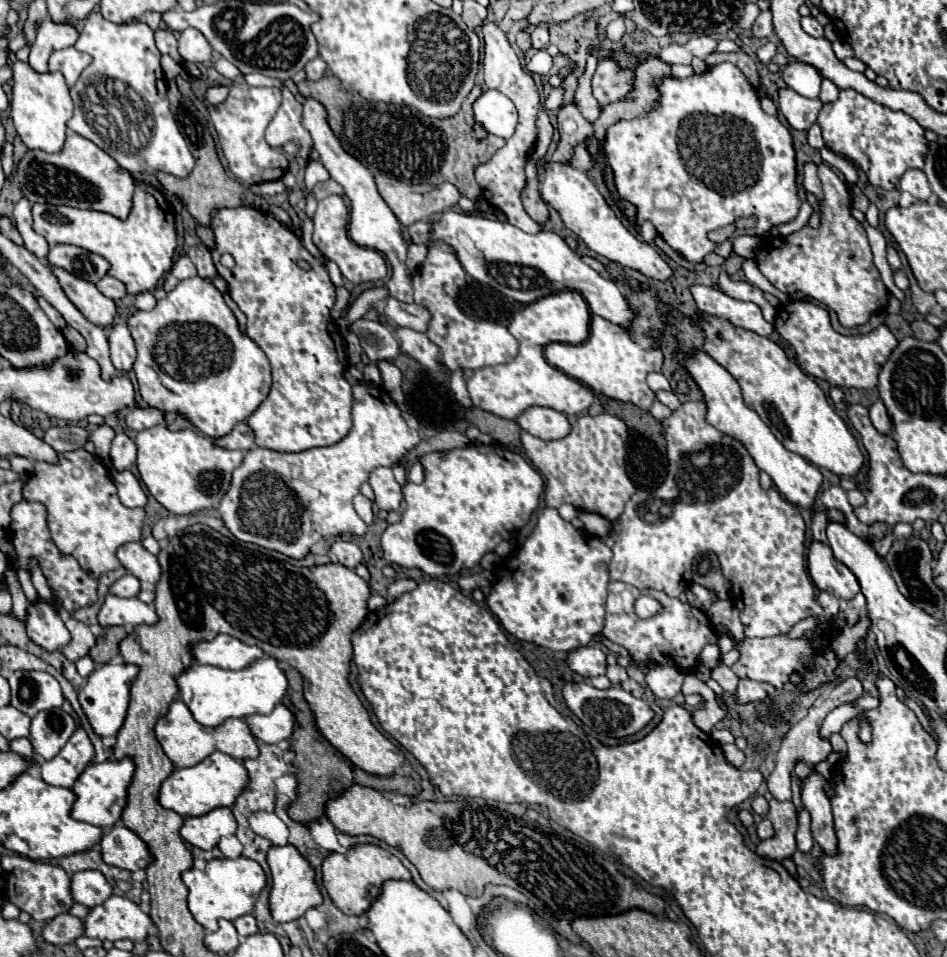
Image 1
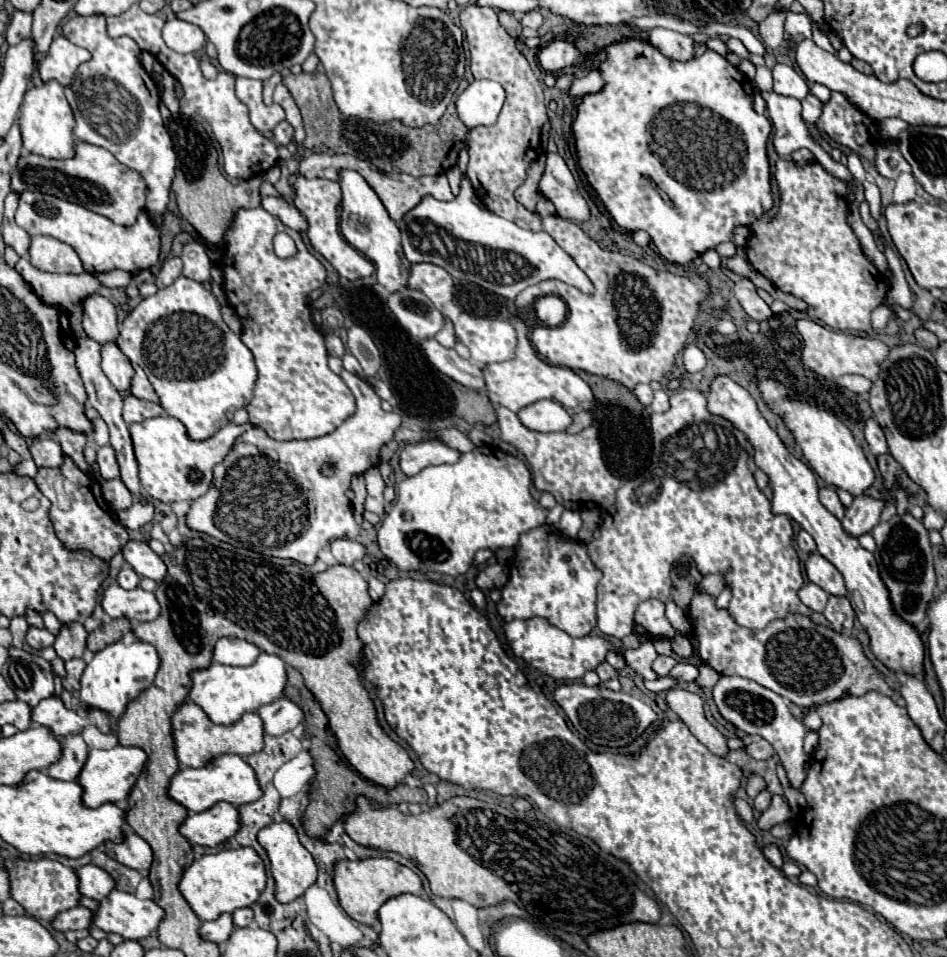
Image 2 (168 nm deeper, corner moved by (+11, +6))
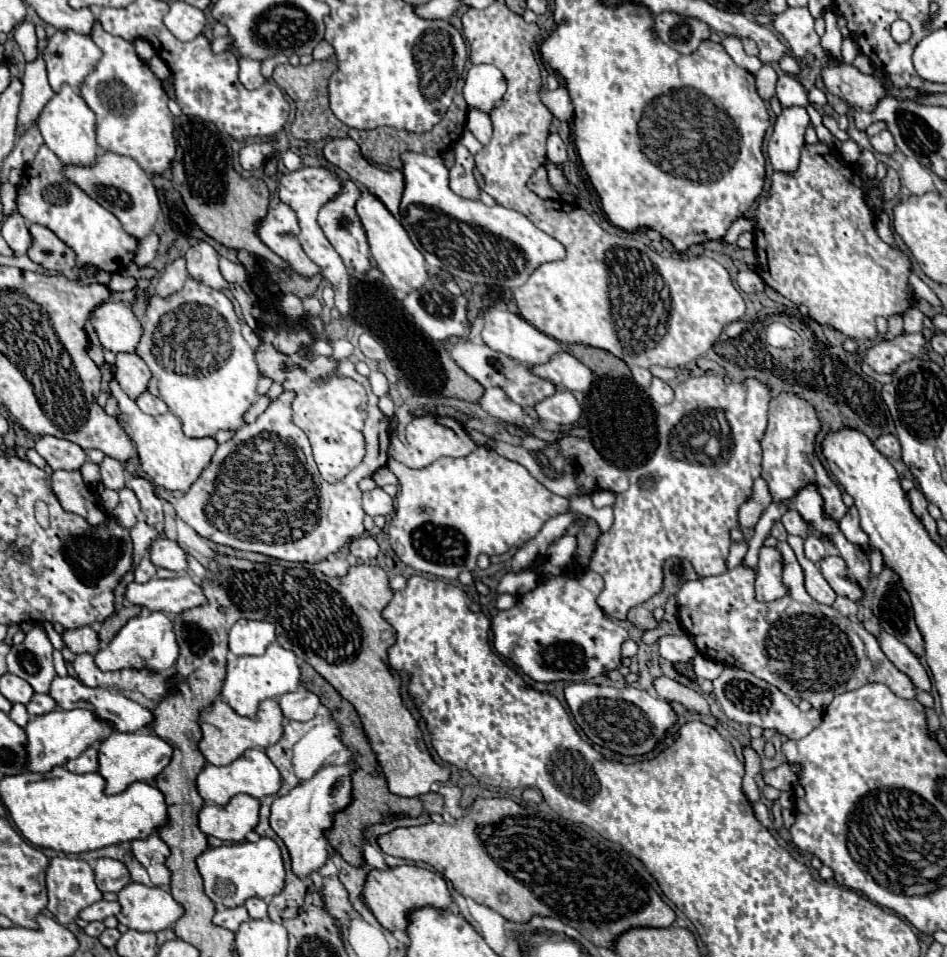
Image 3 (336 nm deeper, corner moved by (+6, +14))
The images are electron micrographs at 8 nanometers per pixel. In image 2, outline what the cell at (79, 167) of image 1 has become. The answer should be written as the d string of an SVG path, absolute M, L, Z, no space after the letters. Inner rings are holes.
M76 142L76 154L66 160L52 160L40 154L24 154L18 158L18 164L12 168L12 190L14 192L42 192L68 202L80 204L96 214L110 218L114 224L130 226L136 222L136 216L146 206L146 182L138 172L120 164L108 150L92 146L88 142Z

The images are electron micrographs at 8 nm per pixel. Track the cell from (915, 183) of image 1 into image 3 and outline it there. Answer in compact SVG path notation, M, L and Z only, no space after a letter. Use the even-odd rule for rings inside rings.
M881 130L877 136L871 138L871 146L881 152L881 154L893 154L895 152L895 142L893 136L887 130Z

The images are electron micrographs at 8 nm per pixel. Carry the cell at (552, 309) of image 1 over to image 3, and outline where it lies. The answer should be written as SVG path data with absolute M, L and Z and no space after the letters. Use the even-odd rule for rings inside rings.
M563 352L557 354L551 362L543 366L535 366L535 374L571 392L587 392L593 382L591 370L571 354L563 354Z

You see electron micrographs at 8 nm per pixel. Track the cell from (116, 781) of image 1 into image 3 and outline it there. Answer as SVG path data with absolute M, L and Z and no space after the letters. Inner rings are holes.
M139 730L139 732L113 732L99 744L99 774L107 780L107 794L119 794L127 790L129 784L133 782L153 782L157 774L171 762L173 748L159 738L157 734L149 730Z

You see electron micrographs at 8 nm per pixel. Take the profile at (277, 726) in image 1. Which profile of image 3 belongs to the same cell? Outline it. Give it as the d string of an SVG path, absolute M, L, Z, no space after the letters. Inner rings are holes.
M299 688L295 692L289 692L289 694L283 694L279 700L279 706L283 710L283 716L287 720L299 720L299 722L305 722L305 720L311 720L321 702L319 702L319 696L305 690L305 688Z

